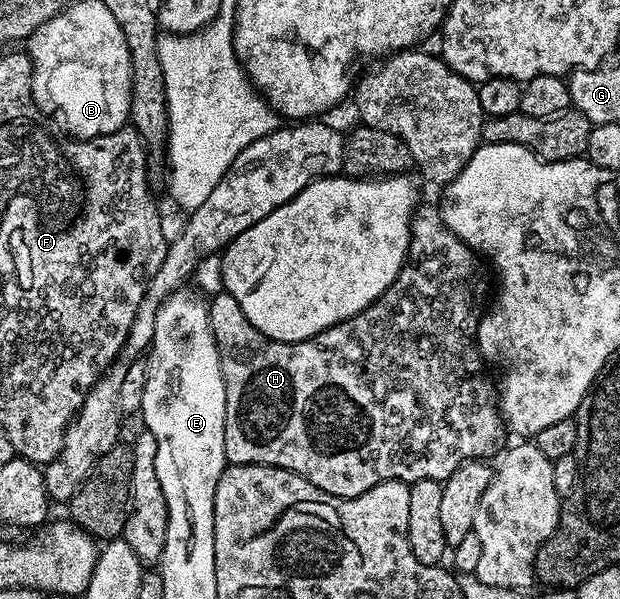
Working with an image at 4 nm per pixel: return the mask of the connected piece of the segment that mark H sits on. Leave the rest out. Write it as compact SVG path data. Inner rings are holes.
M421 204L412 218L412 242L408 248L408 259L398 279L385 291L380 300L372 302L364 312L322 331L317 337L305 341L275 341L262 331L258 331L242 315L234 295L217 293L208 301L210 327L214 331L216 346L220 352L220 366L226 383L226 427L224 428L224 459L228 465L273 465L291 473L297 473L314 487L326 491L335 497L357 497L370 487L383 481L431 481L444 482L462 463L491 458L496 448L505 444L506 426L500 416L498 401L495 396L476 397L476 269L472 266L474 254L472 248L458 235L446 227L440 217L440 210L435 204Z

